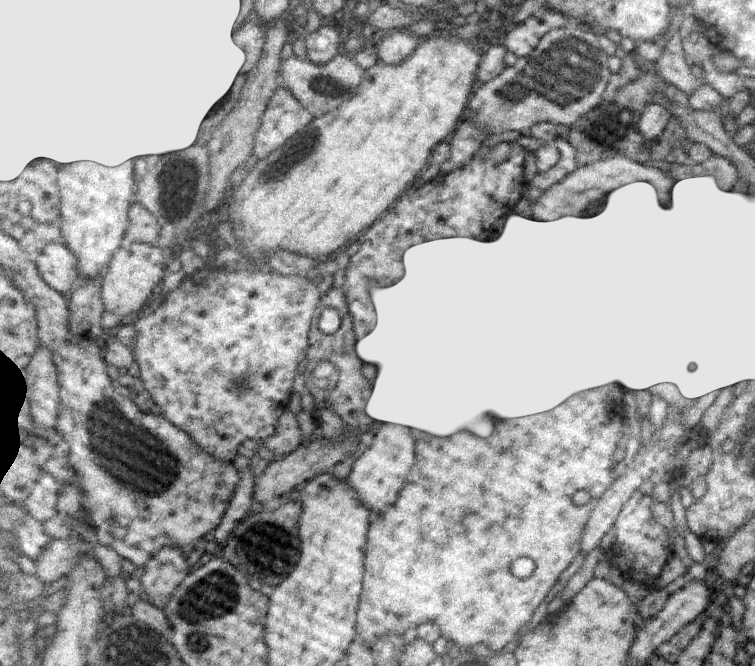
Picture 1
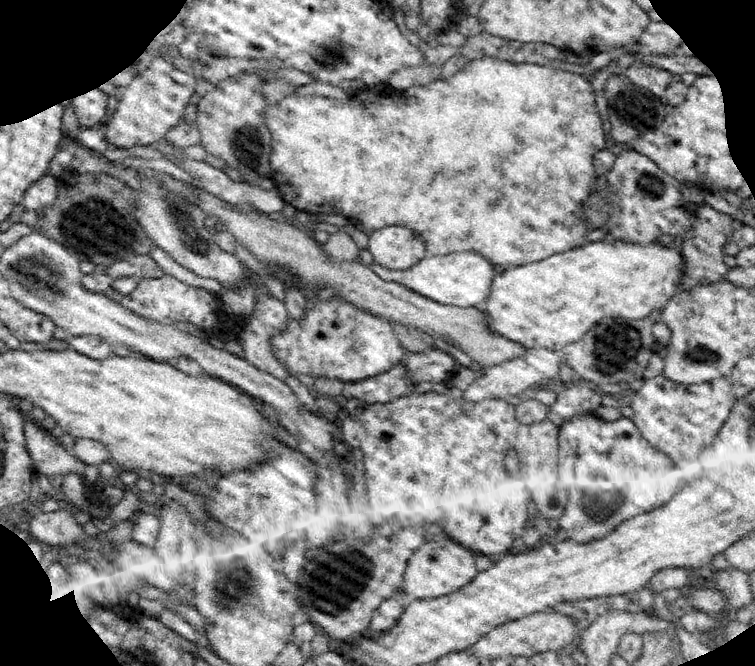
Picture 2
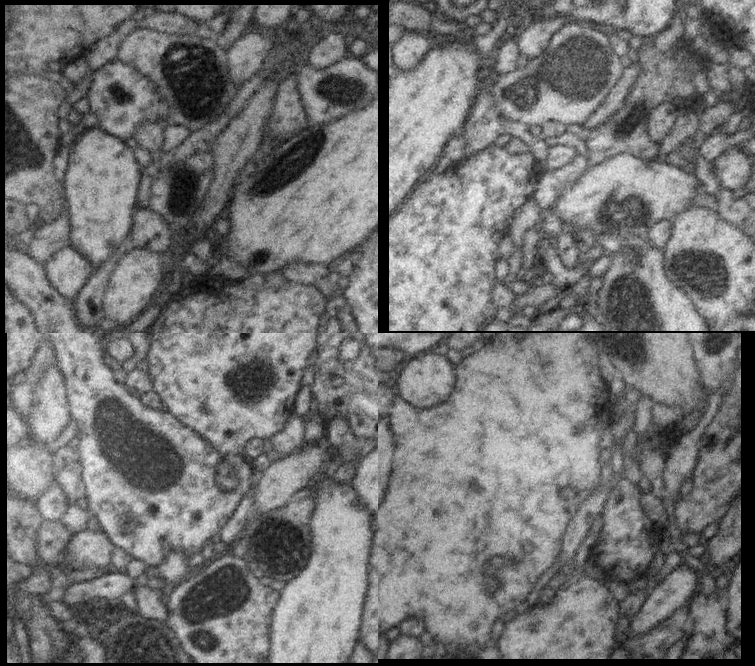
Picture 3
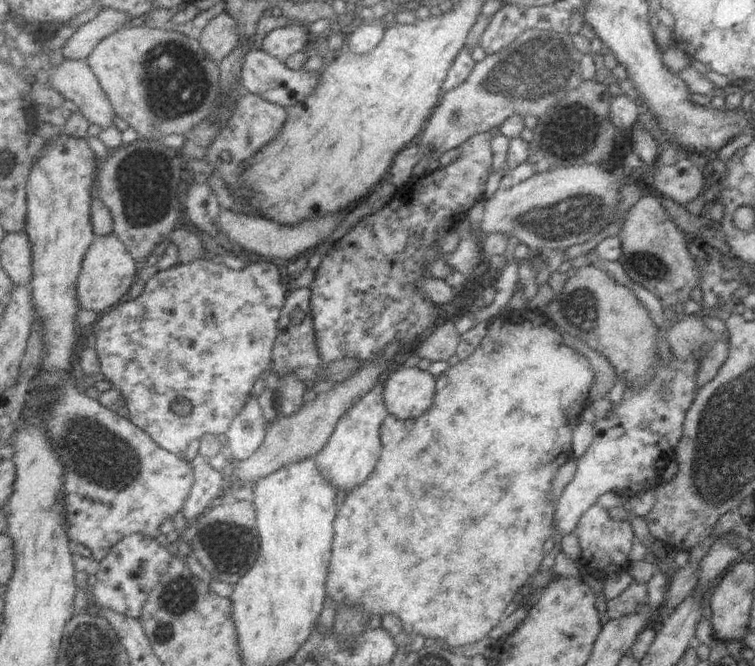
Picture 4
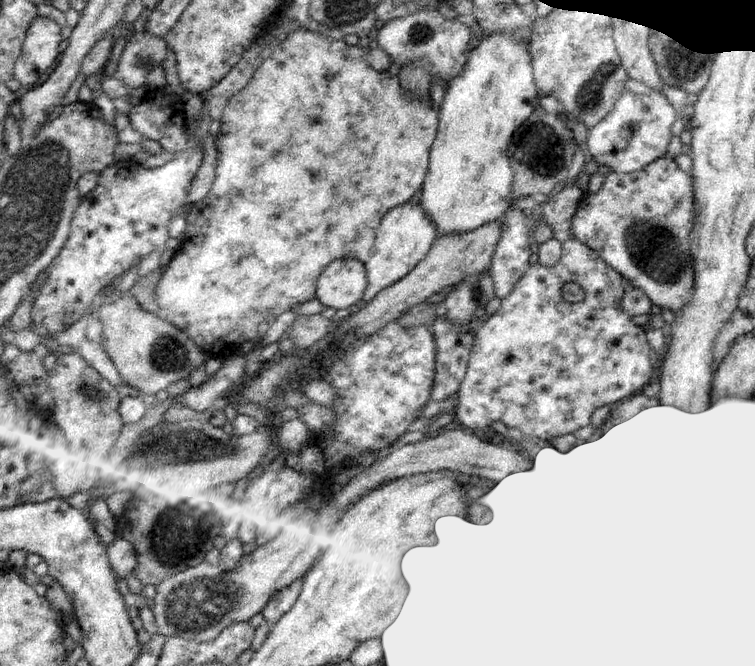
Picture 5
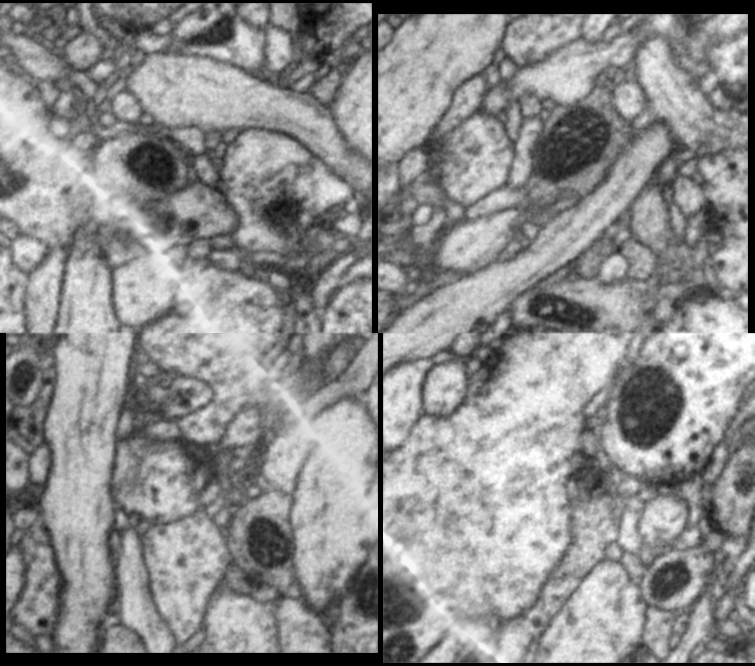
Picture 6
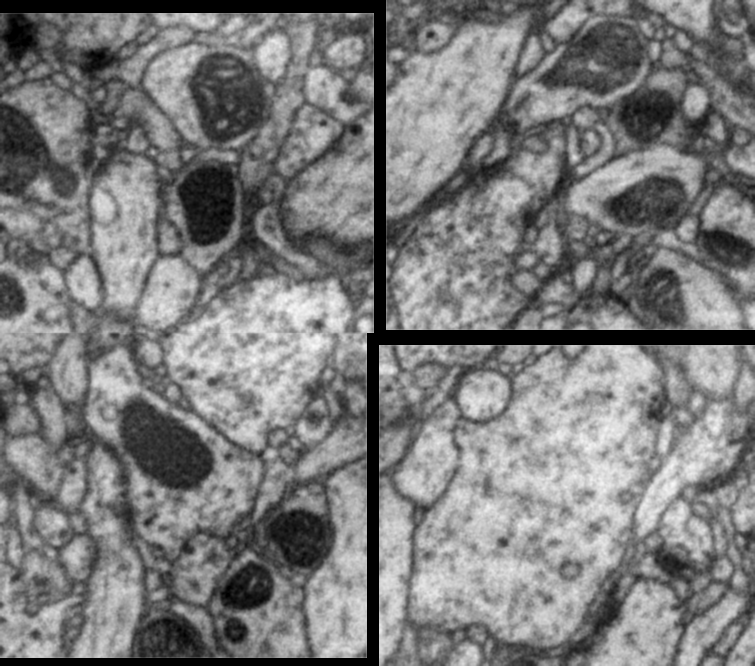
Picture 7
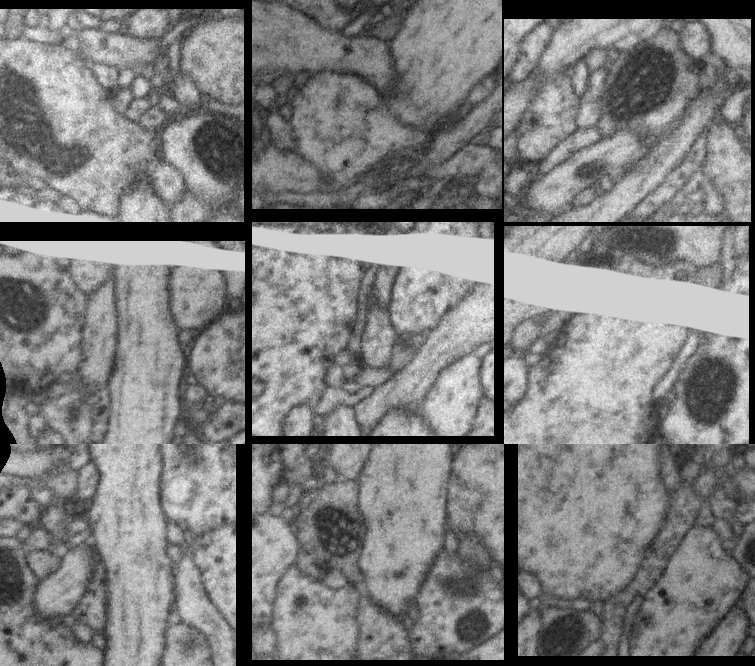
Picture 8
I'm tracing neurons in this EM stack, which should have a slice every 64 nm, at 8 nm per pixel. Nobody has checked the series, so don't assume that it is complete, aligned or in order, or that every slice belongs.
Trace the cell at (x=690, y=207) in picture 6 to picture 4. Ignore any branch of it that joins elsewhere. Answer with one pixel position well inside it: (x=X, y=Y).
(x=681, y=182)

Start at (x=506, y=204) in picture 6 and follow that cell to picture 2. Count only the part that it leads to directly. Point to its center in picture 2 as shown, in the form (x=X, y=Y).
(x=169, y=264)

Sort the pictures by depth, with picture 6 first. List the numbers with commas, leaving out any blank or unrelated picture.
6, 8, 2, 5, 4, 7, 1, 3

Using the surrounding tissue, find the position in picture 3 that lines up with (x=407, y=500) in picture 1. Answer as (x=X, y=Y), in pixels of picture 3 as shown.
(x=392, y=493)

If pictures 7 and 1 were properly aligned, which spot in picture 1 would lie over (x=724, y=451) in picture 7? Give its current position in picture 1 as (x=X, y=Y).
(x=681, y=453)

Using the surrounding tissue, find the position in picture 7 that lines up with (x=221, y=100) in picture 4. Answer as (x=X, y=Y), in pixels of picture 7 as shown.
(x=280, y=114)

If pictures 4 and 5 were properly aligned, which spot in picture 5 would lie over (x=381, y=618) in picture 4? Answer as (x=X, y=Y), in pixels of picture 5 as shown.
(x=391, y=63)

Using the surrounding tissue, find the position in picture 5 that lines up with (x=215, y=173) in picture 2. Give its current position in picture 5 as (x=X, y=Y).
(x=182, y=397)

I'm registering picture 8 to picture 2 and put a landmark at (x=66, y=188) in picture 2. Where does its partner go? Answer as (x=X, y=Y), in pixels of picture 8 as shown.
(x=695, y=68)

